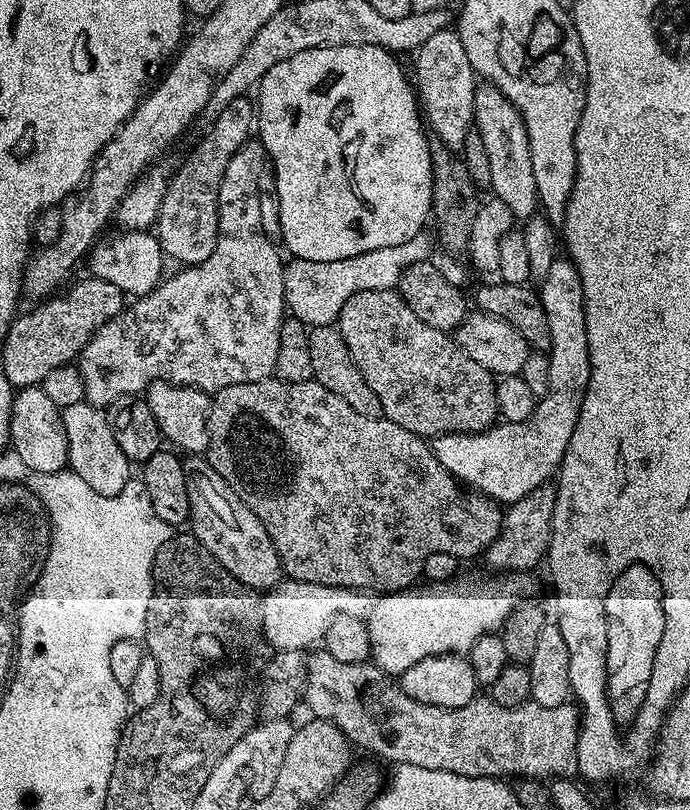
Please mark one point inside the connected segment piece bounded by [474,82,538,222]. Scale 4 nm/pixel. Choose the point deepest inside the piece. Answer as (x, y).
(504, 134)

